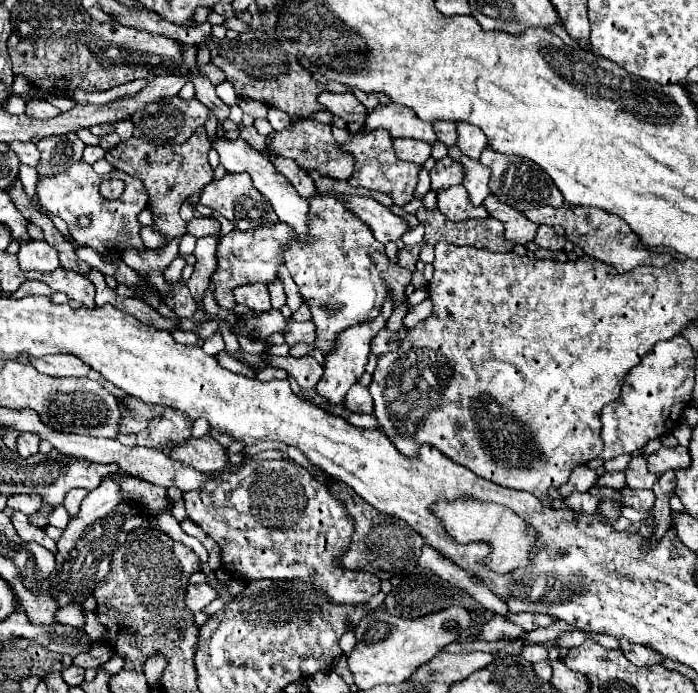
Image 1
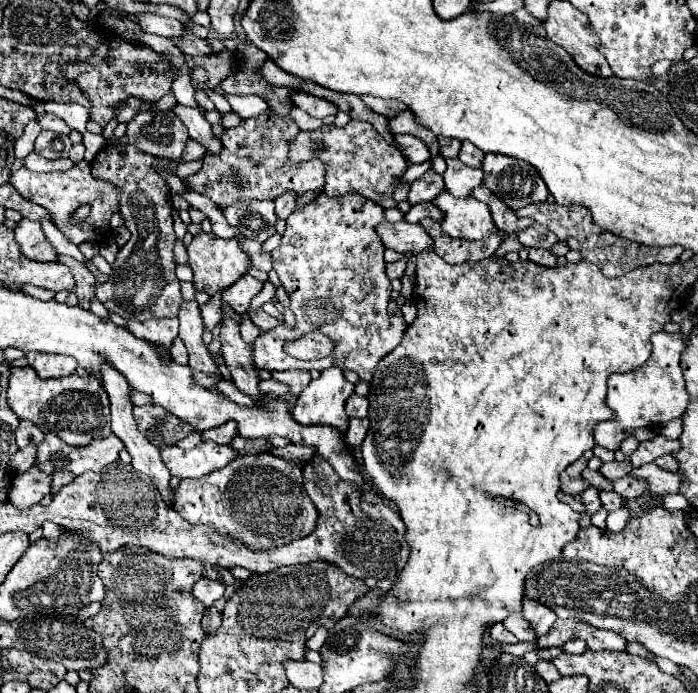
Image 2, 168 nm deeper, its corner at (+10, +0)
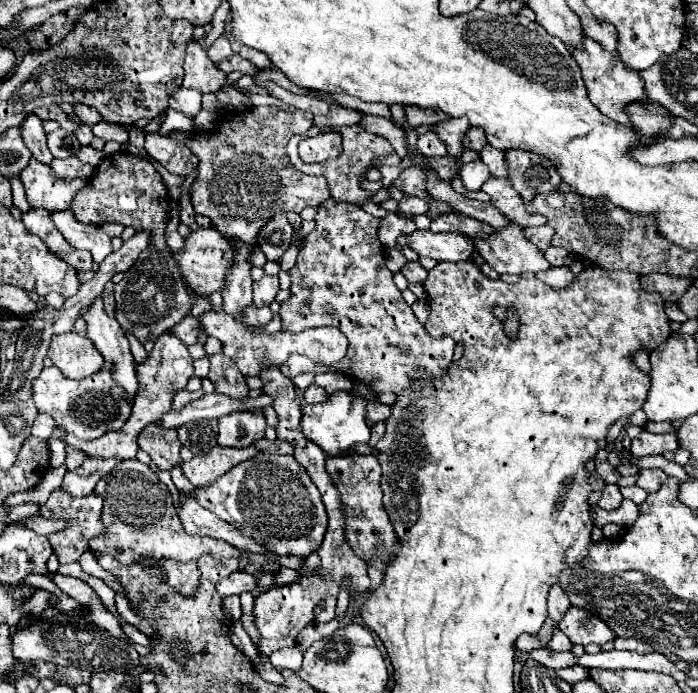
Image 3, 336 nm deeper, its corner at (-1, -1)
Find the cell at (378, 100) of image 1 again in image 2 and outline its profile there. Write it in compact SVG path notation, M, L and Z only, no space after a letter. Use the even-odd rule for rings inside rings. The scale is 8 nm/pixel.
M361 97L363 99L363 103L369 107L369 109L373 109L375 113L379 113L379 115L385 115L387 119L391 119L391 117L395 117L397 113L401 113L403 109L407 109L405 105L401 105L397 99L387 99L387 101L383 101L383 99L377 99L377 97Z

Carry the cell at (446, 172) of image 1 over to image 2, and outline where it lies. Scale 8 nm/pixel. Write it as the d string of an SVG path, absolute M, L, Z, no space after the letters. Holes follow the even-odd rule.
M431 169L431 171L427 171L421 179L417 179L417 181L411 183L409 193L407 193L407 201L409 201L411 205L423 203L423 201L433 201L443 189L445 189L443 177L437 175L437 173Z

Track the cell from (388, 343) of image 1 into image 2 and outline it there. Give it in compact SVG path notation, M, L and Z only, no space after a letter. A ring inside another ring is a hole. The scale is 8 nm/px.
M319 193L315 201L311 201L305 209L295 211L287 219L283 241L271 255L273 255L273 269L279 275L279 281L289 295L289 307L295 313L295 327L289 329L289 335L297 339L303 333L321 331L335 341L335 349L325 359L303 361L289 357L283 351L287 339L285 337L287 323L279 323L275 329L261 333L253 343L253 359L257 369L267 369L273 373L285 369L323 371L327 367L343 367L355 371L361 381L371 383L377 363L401 343L403 333L407 331L407 323L401 315L401 309L391 299L391 281L385 275L385 261L383 261L385 245L381 243L381 237L375 233L375 227L381 221L383 221L383 209L377 207L375 203L369 203L369 199L357 193L343 195L341 199L329 199L325 193Z

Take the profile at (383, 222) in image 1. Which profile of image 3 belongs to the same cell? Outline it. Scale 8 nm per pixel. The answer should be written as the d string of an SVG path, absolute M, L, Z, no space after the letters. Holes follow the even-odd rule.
M416 230L412 234L404 234L398 238L400 246L410 246L418 256L428 256L438 262L458 262L468 260L476 250L468 236L458 232L432 232L432 230Z

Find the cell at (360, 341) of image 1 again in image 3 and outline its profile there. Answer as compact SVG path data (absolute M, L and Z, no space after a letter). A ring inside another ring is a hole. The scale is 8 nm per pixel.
M342 390L330 394L320 404L306 404L302 410L302 432L330 456L338 456L354 444L368 442L370 428L366 426L366 398Z

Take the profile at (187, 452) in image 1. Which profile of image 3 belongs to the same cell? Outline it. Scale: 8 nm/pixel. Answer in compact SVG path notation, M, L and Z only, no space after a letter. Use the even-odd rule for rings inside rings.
M216 446L216 448L210 448L204 456L194 456L192 460L182 462L180 468L182 468L182 474L194 486L206 486L218 476L222 476L224 472L228 472L232 466L244 460L250 460L256 454L258 450L254 446L246 446L246 448Z

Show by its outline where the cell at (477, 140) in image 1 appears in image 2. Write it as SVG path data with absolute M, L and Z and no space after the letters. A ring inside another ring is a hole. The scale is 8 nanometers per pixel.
M463 141L461 151L459 151L459 159L461 159L463 163L467 163L469 167L481 167L483 157L485 157L485 153L483 153L481 149L473 147L473 143L469 143L469 141Z

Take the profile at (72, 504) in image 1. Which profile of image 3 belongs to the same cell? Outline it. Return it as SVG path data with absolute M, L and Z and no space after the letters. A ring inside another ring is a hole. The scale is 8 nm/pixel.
M68 448L68 456L66 456L66 468L68 468L68 470L76 470L76 468L80 468L80 464L82 464L82 460L84 460L84 458L86 458L86 456L84 456L82 452Z

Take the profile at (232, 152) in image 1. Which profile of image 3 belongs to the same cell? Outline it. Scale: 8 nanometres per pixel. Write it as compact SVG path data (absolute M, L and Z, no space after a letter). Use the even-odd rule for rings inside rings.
M180 88L170 96L170 108L182 112L188 118L196 118L196 114L202 110L202 94L196 90Z

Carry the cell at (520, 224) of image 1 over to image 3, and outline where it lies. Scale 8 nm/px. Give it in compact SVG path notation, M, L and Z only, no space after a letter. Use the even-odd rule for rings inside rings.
M490 178L482 190L490 196L490 204L498 208L510 222L516 222L520 226L542 226L546 224L544 216L528 214L524 208L524 202L520 194L508 184L506 178Z

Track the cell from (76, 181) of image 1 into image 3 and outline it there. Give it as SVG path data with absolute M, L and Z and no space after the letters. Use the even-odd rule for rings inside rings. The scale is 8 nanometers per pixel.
M30 160L28 168L20 174L20 180L26 190L28 204L32 208L48 208L48 210L70 210L72 200L80 188L88 186L90 178L74 178L74 180L64 180L56 178L50 170L50 166L40 164L38 160Z

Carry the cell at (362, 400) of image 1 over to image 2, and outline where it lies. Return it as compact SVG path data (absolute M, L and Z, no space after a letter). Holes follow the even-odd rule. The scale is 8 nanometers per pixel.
M353 395L345 405L349 417L367 417L367 409L369 409L367 397L359 397L359 395Z

